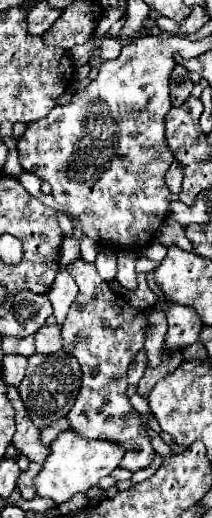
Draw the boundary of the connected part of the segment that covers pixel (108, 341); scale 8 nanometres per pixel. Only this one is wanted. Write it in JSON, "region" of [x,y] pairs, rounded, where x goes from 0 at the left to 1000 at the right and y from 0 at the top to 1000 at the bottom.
{"region":[[[358,502],[321,514],[321,525],[349,533],[377,560],[302,618],[292,653],[302,676],[368,691],[396,726],[368,772],[311,807],[358,834],[387,834],[425,846],[500,842],[500,849],[575,857],[594,865],[575,900],[623,911],[670,907],[717,892],[736,873],[708,853],[708,819],[679,811],[689,803],[651,799],[594,764],[594,718],[651,676],[679,668],[698,618],[679,602],[623,595],[585,575],[528,568],[509,544],[462,533],[443,510]]]}

